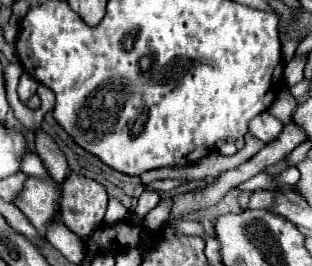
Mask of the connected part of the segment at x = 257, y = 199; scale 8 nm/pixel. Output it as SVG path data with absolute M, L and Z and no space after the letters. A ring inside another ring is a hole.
M256 190L252 194L252 198L250 198L248 208L268 208L268 206L274 206L274 196L276 196L274 190Z

